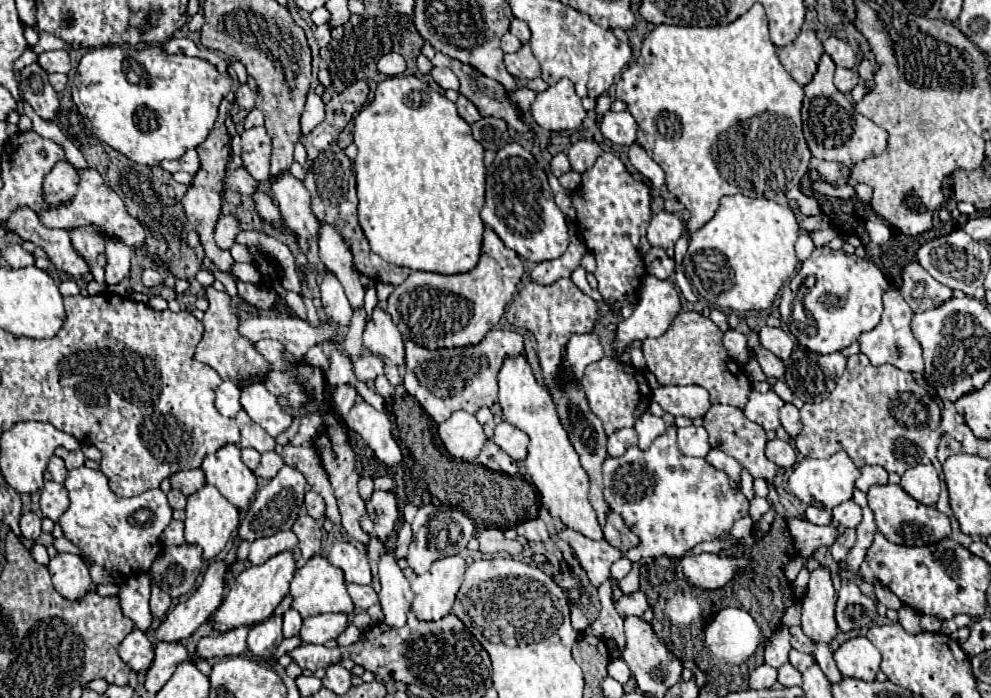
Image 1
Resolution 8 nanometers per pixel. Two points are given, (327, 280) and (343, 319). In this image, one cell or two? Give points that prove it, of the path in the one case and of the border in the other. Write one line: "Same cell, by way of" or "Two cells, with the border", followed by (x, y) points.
Same cell, by way of (331, 300)

